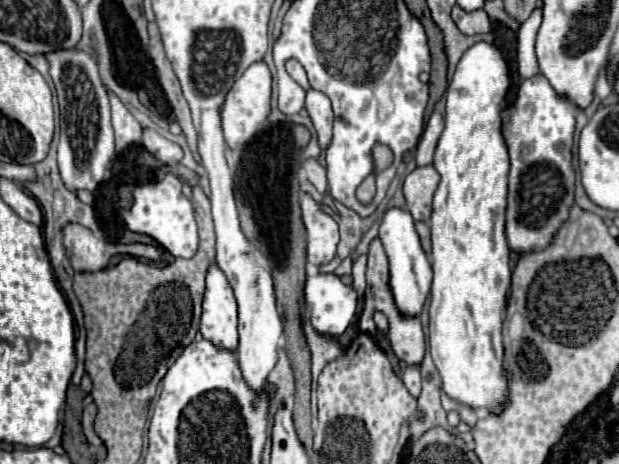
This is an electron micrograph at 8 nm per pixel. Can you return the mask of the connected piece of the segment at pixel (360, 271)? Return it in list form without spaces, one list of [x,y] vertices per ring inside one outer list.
[[[368,254],[358,256],[358,260],[354,262],[354,270],[352,270],[352,276],[354,276],[354,290],[360,294],[358,306],[360,306],[360,300],[362,300],[364,290],[366,290],[366,264],[368,264],[366,260],[368,260]]]

